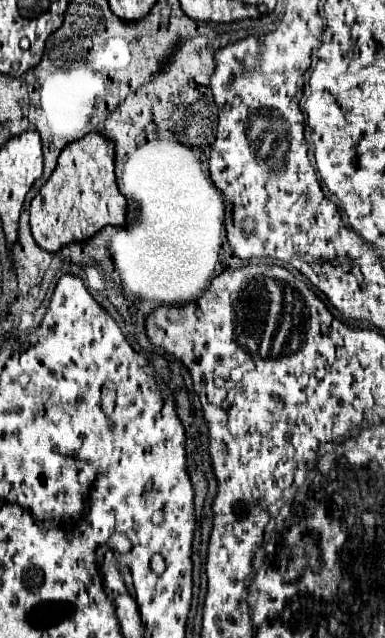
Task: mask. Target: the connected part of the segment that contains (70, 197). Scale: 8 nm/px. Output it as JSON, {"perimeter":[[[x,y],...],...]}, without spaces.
{"perimeter":[[[88,133],[62,149],[52,177],[40,189],[40,197],[42,205],[32,211],[30,227],[38,247],[48,253],[70,243],[84,243],[106,225],[126,227],[126,199],[116,185],[114,145],[102,133]]]}

